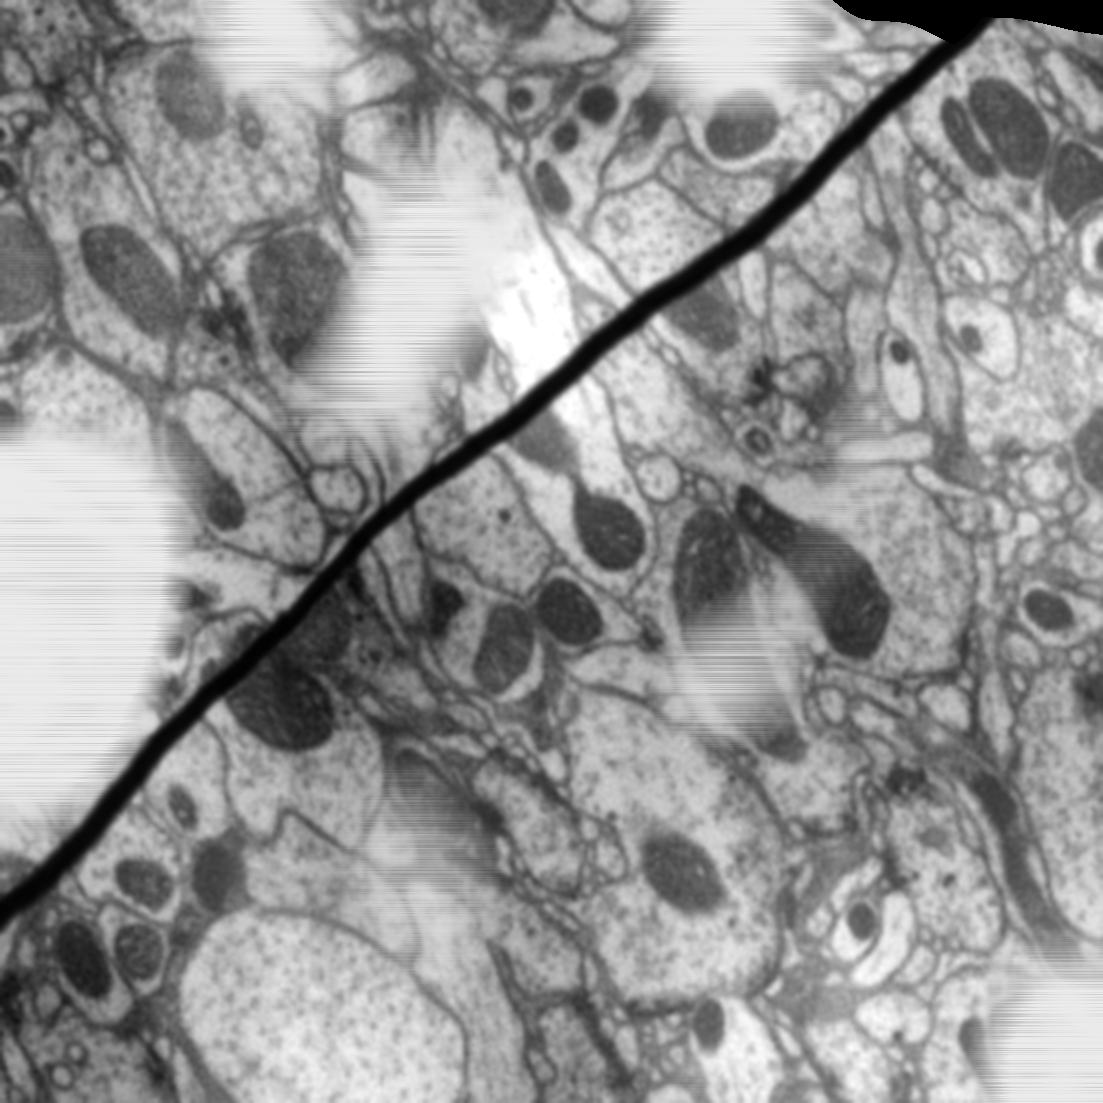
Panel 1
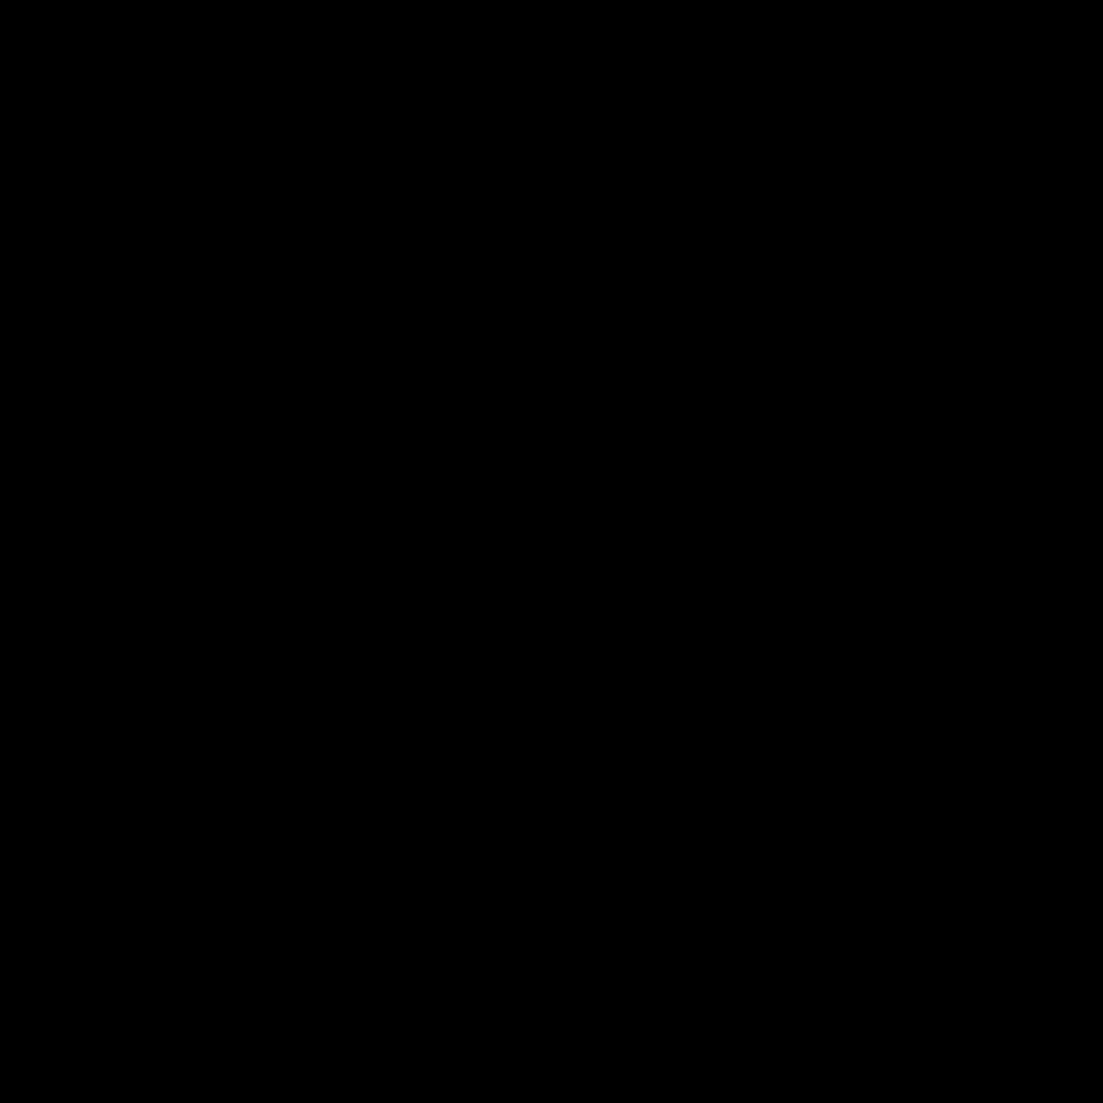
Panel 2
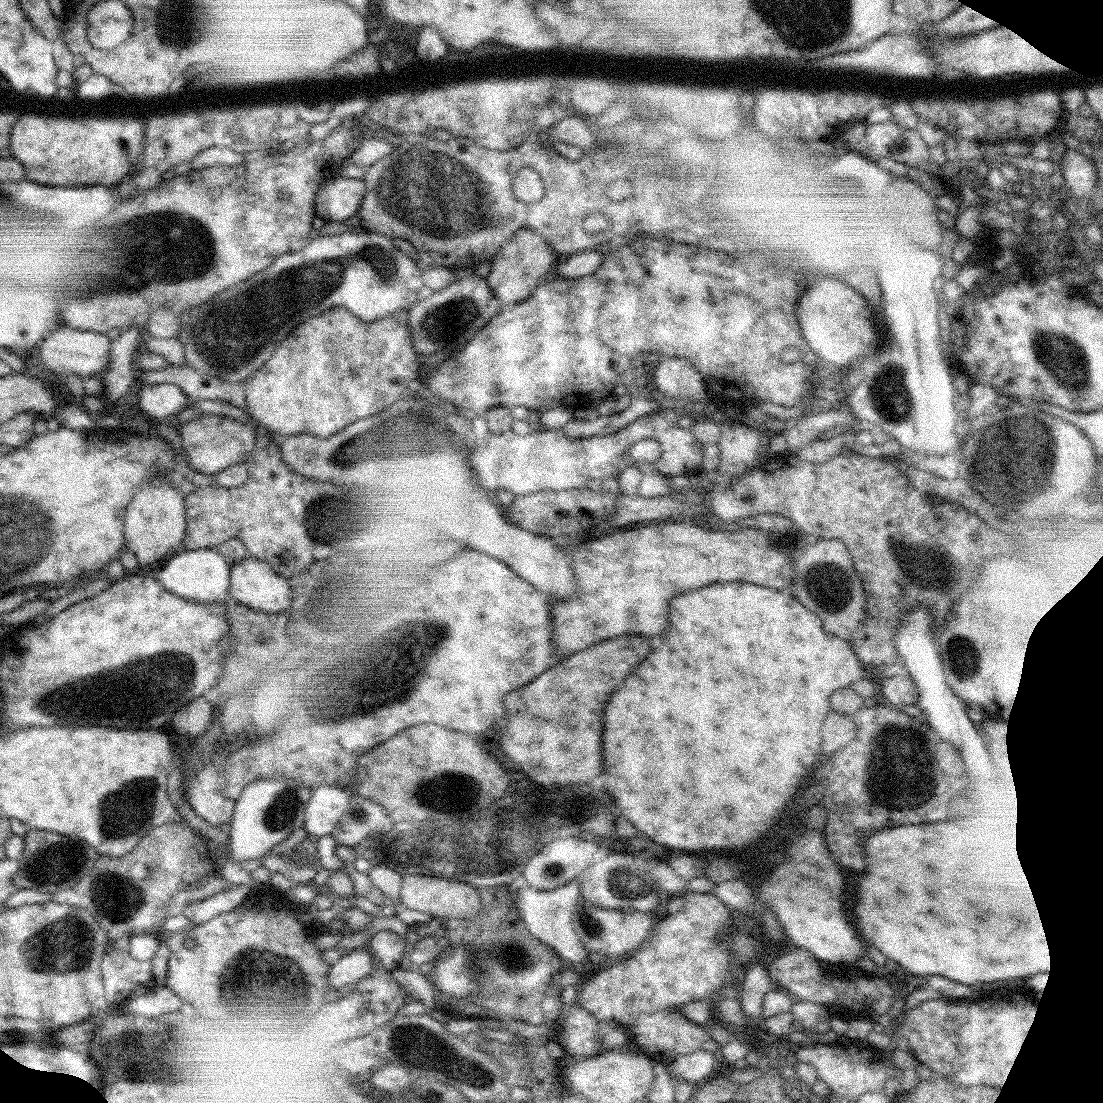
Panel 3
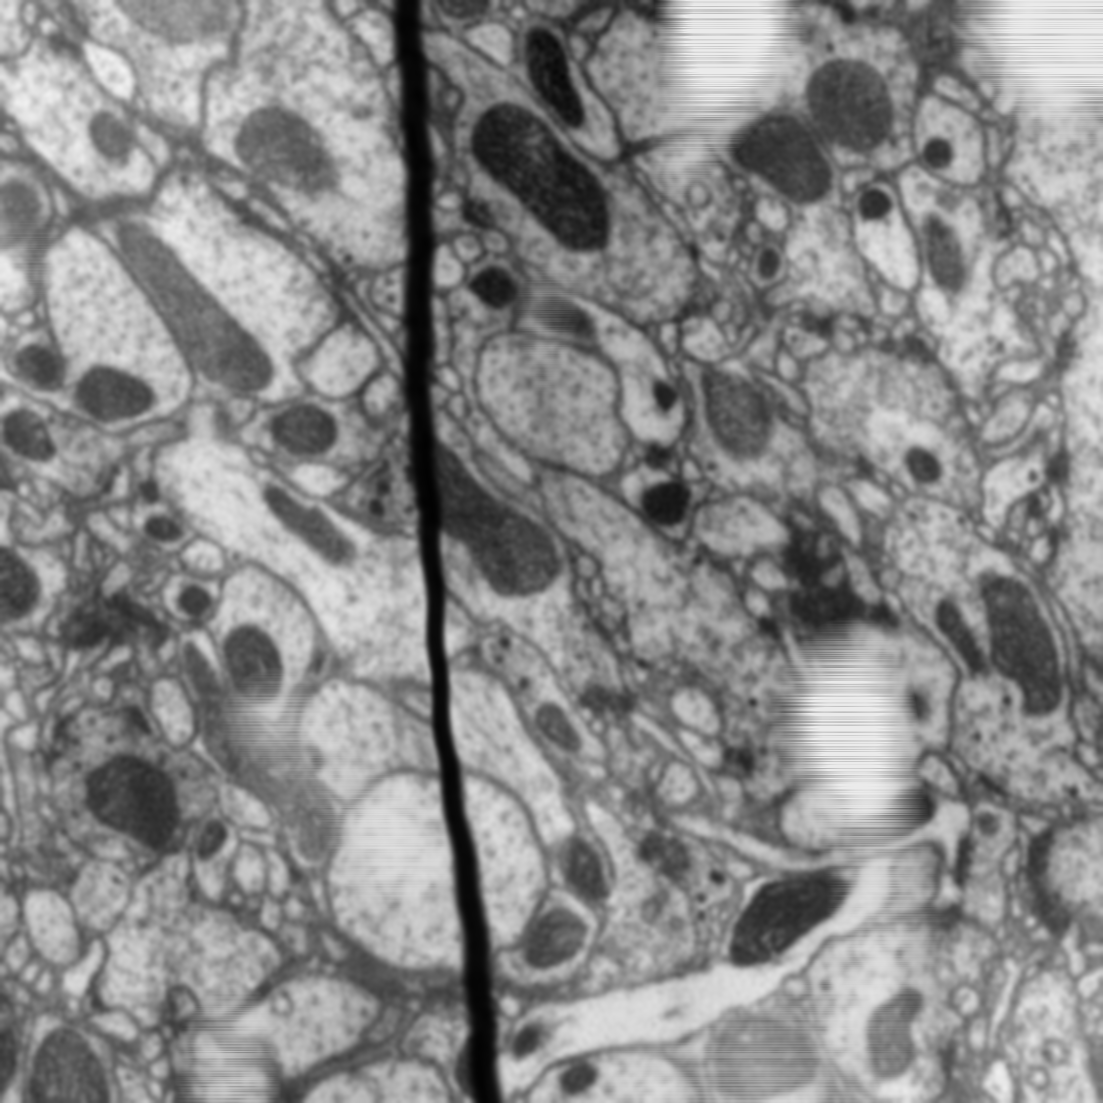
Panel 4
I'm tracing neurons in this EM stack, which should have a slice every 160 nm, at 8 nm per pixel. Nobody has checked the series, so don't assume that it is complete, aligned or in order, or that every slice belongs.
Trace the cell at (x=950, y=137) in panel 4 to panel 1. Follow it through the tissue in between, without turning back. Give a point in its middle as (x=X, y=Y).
(x=987, y=332)

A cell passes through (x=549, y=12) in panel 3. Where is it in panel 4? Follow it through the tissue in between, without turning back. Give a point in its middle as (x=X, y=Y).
(x=1013, y=411)

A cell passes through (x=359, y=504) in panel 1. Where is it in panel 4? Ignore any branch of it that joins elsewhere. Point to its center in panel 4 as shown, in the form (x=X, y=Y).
(x=348, y=360)

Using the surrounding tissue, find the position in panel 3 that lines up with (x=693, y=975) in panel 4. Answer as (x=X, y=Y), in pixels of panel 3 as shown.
(x=910, y=491)

